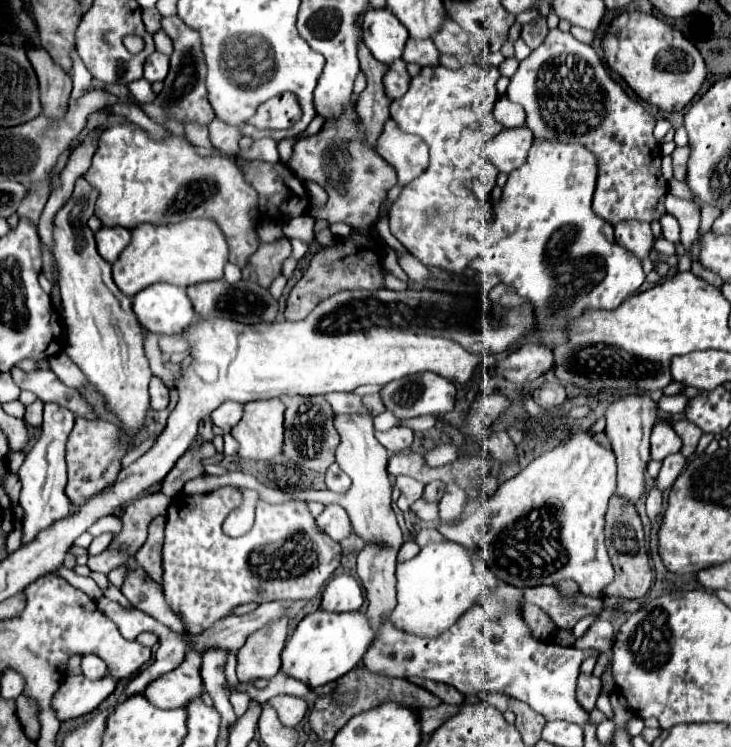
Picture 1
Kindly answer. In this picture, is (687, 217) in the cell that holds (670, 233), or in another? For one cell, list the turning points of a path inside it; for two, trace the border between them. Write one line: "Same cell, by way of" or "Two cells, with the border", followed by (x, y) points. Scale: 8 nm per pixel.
Two cells, with the border (667, 212), (668, 214), (672, 214), (672, 216), (674, 216), (674, 218), (678, 220), (678, 224), (680, 224), (681, 241)

